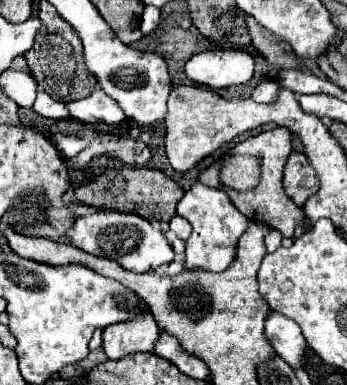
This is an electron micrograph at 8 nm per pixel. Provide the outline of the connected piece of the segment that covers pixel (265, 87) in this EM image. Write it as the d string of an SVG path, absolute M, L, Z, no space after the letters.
M262 81L256 85L254 93L252 93L252 99L256 103L274 103L278 99L278 93L280 93L282 85L278 81Z

